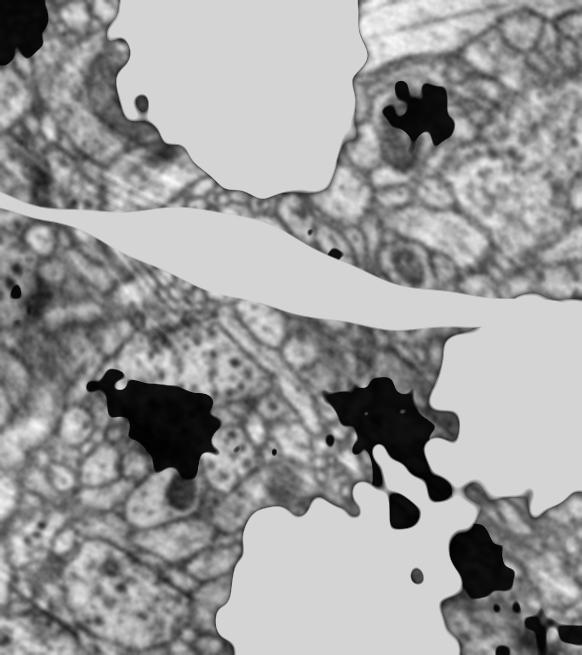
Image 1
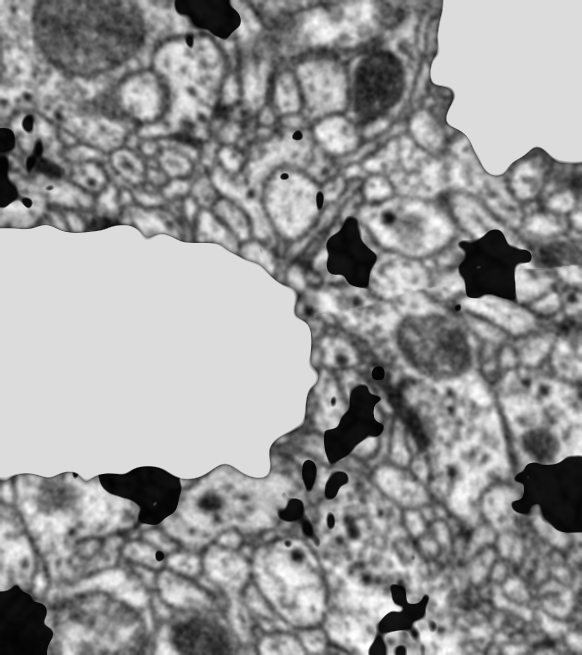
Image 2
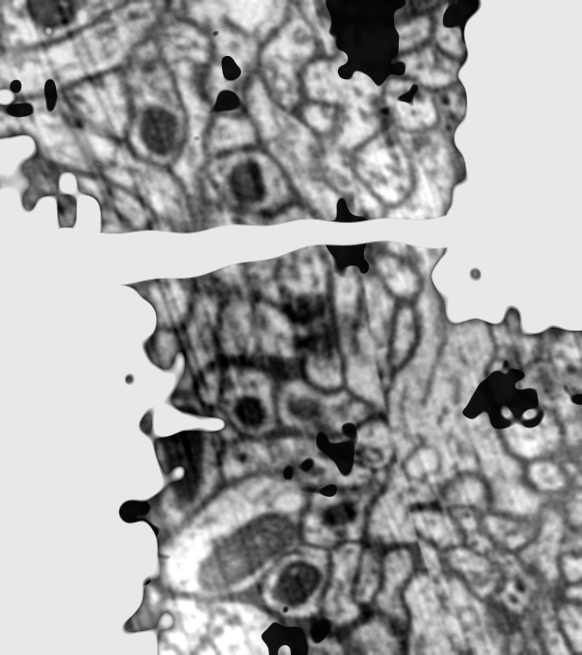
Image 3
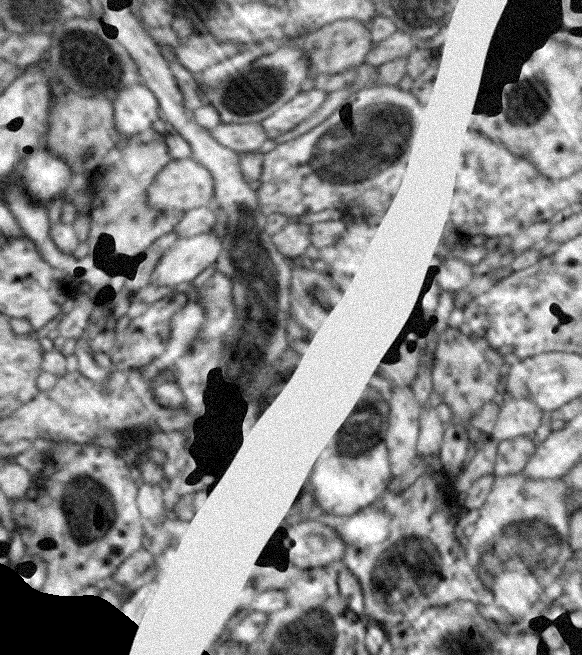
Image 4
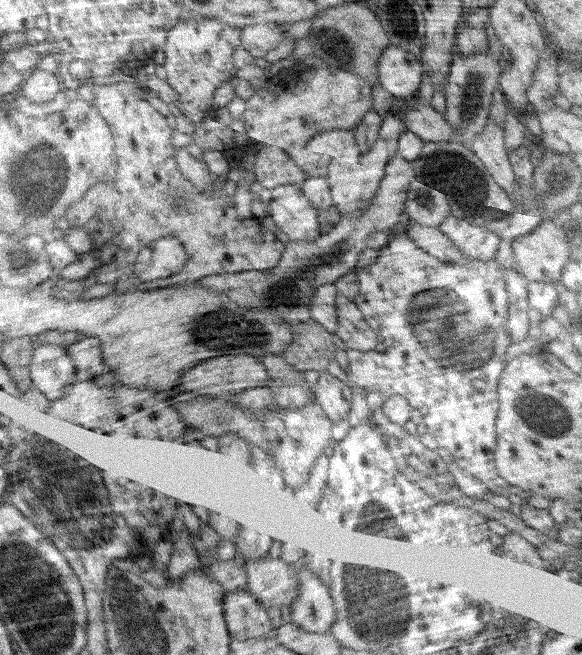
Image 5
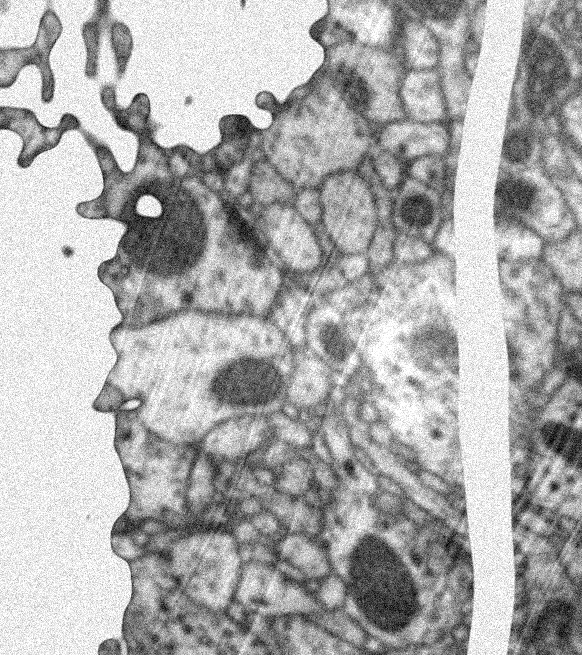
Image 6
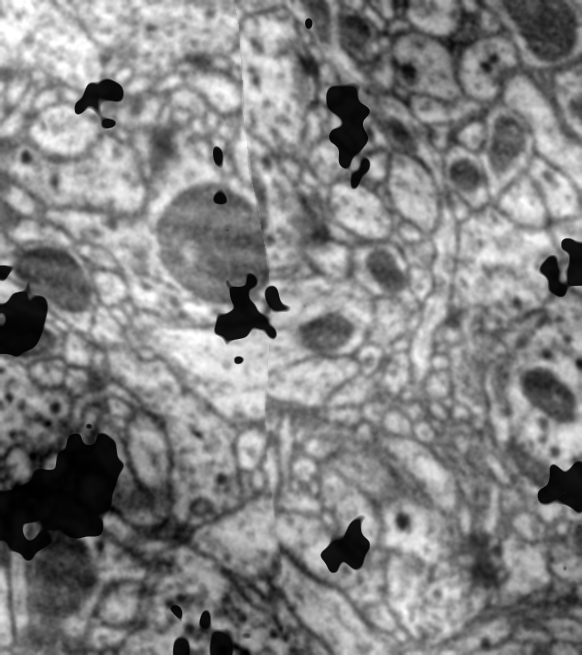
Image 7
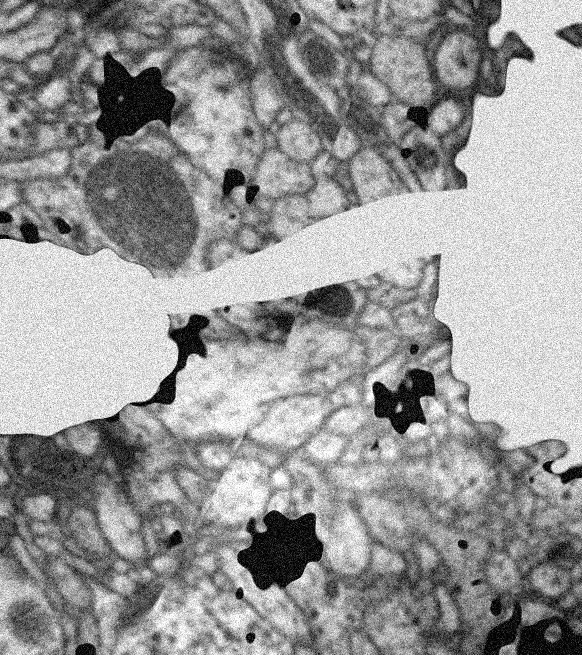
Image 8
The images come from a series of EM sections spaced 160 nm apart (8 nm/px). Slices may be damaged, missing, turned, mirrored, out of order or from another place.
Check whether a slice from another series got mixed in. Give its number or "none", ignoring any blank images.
3

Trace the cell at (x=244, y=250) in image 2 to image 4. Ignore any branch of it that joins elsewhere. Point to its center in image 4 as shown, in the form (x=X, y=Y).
(x=195, y=221)

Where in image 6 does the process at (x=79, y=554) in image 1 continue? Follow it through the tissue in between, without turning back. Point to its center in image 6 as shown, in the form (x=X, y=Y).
(x=145, y=481)

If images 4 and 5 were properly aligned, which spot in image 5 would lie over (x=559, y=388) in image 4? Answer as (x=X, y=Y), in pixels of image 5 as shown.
(x=300, y=616)

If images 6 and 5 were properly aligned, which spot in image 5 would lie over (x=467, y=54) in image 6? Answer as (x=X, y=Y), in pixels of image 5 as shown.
(x=452, y=34)

